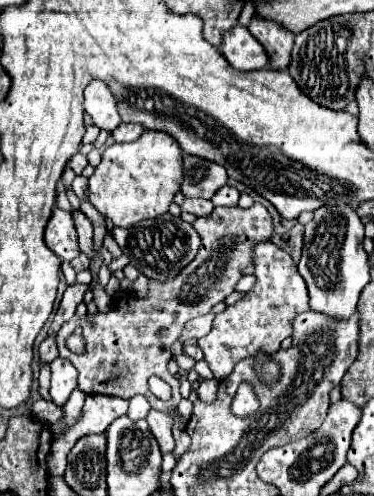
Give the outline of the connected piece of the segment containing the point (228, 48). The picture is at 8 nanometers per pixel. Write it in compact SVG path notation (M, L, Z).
M235 26L223 34L219 52L237 70L261 70L267 66L265 48L251 36L245 26Z

